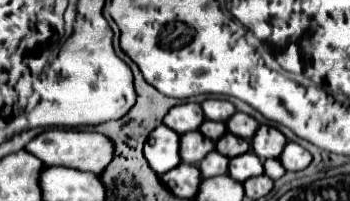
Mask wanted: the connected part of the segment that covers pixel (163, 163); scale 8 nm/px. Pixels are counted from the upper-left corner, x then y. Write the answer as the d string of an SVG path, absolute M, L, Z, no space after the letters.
M159 125L157 129L153 129L145 143L145 159L149 161L157 175L163 175L165 171L177 167L177 163L181 163L179 135L167 125Z

